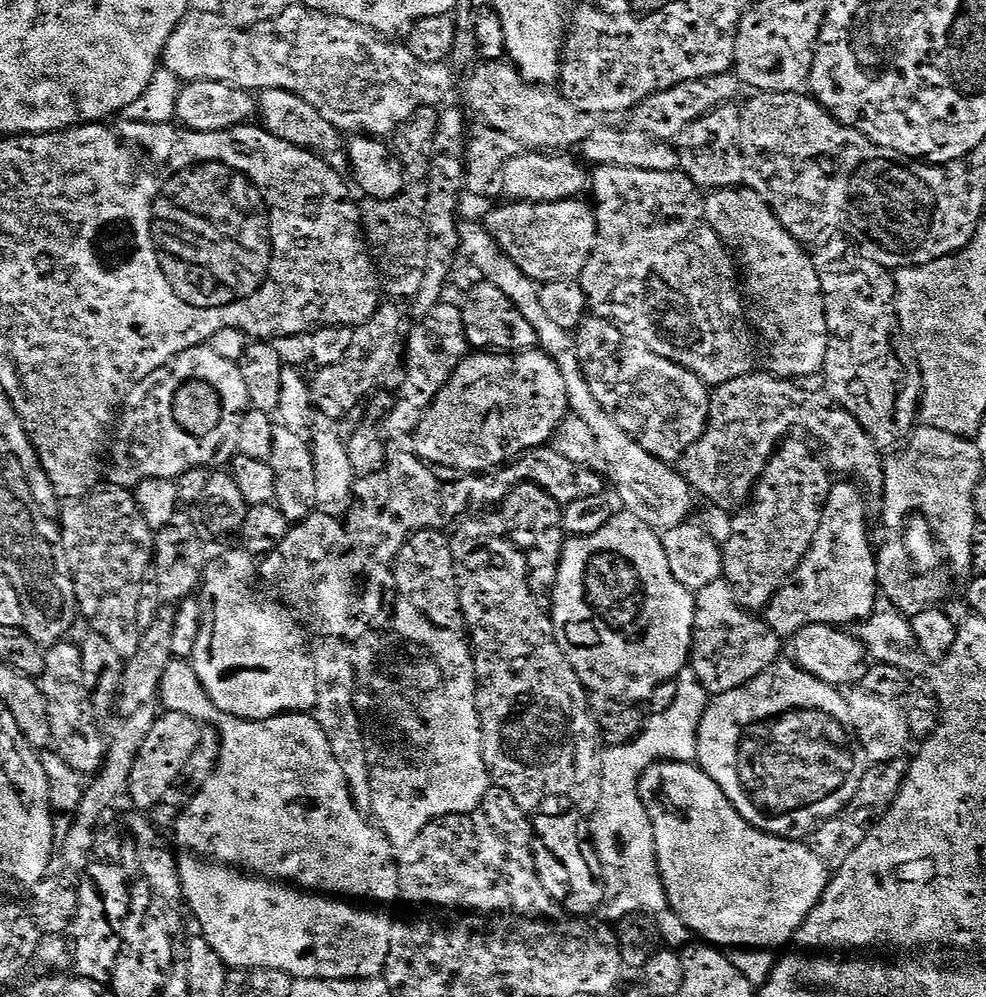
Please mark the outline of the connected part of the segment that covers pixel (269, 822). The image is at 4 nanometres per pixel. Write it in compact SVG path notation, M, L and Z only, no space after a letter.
M228 712L212 718L211 727L220 733L220 761L206 786L198 789L190 806L180 815L174 829L174 848L180 862L180 877L184 887L184 900L192 907L200 923L199 935L214 948L214 954L229 969L265 968L284 972L293 981L298 980L371 980L384 975L386 958L390 954L390 930L393 917L388 916L388 904L397 903L398 860L394 846L365 813L359 812L350 798L342 768L330 754L330 742L322 734L322 726L308 714L285 714L268 720L242 720Z

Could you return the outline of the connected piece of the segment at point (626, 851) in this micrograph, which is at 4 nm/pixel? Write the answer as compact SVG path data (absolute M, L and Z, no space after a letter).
M685 666L676 680L678 694L670 710L662 710L657 716L649 715L639 736L629 744L613 744L603 749L602 762L602 802L598 802L598 810L590 818L590 835L596 845L596 853L602 862L604 871L604 902L602 916L605 921L615 922L627 916L646 915L655 919L662 940L669 949L680 950L689 943L688 927L668 906L668 895L660 877L660 867L656 857L654 842L654 826L650 822L650 814L646 814L646 806L640 800L640 775L651 764L671 762L673 764L691 764L698 757L698 734L700 723L710 703L710 694L702 686L698 674L690 666Z

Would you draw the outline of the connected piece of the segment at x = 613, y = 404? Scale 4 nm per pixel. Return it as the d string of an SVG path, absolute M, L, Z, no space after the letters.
M585 319L574 336L580 365L602 410L654 458L679 462L708 425L709 385L625 336L611 320Z

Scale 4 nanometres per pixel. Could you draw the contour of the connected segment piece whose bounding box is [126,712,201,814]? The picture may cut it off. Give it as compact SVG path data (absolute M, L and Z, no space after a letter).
M164 712L157 715L154 730L146 737L142 750L138 750L138 759L134 762L134 771L130 773L130 782L126 793L127 799L132 799L133 809L141 813L151 813L153 808L166 798L166 790L176 787L178 774L186 767L190 754L198 747L201 725L194 718L186 718L186 714Z

